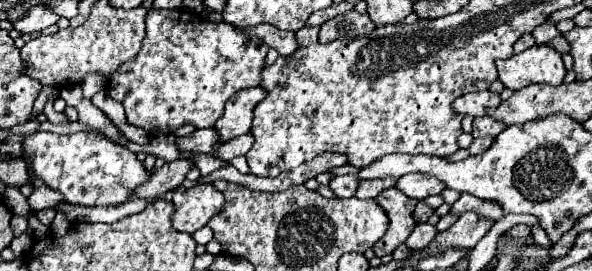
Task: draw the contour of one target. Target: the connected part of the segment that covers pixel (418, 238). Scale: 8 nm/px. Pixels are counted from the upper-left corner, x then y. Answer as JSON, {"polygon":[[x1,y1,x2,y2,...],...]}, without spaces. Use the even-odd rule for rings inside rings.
{"polygon":[[416,224,416,228,412,230,412,234,406,240,406,246,416,250,416,248,424,248,430,244,430,240,436,236,436,228,430,224]]}

